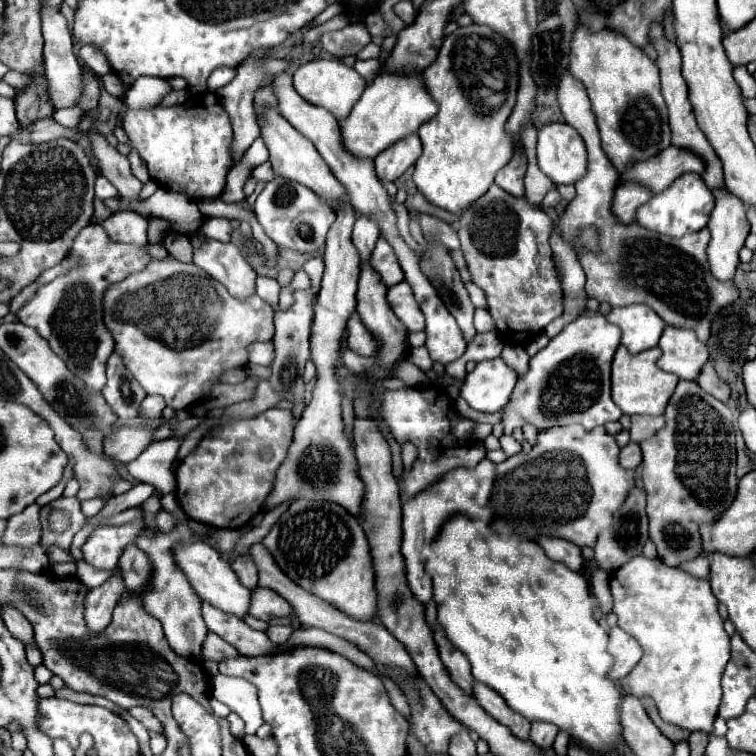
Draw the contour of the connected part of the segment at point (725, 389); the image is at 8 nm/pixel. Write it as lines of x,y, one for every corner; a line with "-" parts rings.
706,363
706,365
704,365
704,369
702,369
700,377
696,379
696,383
698,383
708,395
712,395
712,397
728,403
728,399
730,399
730,385
724,383
724,381
720,381
720,375
716,373
716,369
714,369
712,363

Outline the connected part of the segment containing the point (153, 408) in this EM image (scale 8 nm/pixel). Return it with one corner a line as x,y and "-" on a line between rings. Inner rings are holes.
146,395
144,401
140,403
140,413
138,417
144,417
144,419
158,419
162,409
164,409
164,399
160,395

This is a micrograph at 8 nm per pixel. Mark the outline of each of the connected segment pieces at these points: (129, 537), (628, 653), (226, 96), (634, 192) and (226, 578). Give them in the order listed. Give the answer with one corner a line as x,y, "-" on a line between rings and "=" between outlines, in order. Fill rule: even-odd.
142,521
120,525
120,527
100,527
82,547
84,561
96,569
114,569
118,565
120,551
134,543
146,525
=
620,627
610,629
608,651
614,657
614,667
610,673
610,679
614,681
620,681
622,677
626,677
642,657
642,649
638,641
632,635
624,633
=
248,57
244,63
238,65
236,69
236,77
222,89
218,89
218,95
222,97
222,105
226,109
226,113
230,115
230,121
232,121
232,129
234,129
234,143
232,143
232,157
234,157
234,163
240,161
242,153
252,145
252,141
260,135
260,129
258,129
258,121
256,121
256,113
254,113
254,105
252,105
252,99
254,99
254,93
260,89
260,85
266,81
266,79
272,79
276,77
276,73
282,73
284,69
288,67
288,61
282,61
282,59
274,59
274,57
=
618,185
612,201
612,211
622,223
632,223
636,219
636,209
650,201
652,193
640,189
640,185
=
196,539
192,543
178,543
174,547
174,559
202,601
208,601
212,607
216,607
224,613
232,613
240,619
244,619
248,615
248,605
252,601
254,591
240,585
240,579
232,571
230,563
216,551
214,545
210,545
204,539

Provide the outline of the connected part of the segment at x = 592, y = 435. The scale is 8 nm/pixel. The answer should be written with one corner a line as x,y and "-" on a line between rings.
566,425
566,427
552,427
538,431
536,445
530,449
530,453
516,453
508,457
504,463
492,463
488,459
480,461
476,469
454,469
452,473
446,473
444,479
440,479
436,485
424,489
416,497
412,497
402,507
402,555
406,559
406,579
422,603
428,603
432,599
432,579
428,577
428,571
424,569
428,557
430,557
430,541
436,541
436,535
440,533
442,525
454,517
454,515
466,515
470,519
492,519
488,525
498,533
516,533
522,539
536,539
538,535
548,537
564,537
578,547
592,547
596,545
596,537
600,535
600,529
612,521
612,513
620,509
624,503
624,497
630,493
632,487
636,487
636,471
624,469
618,463
620,447
616,439
606,433
604,427
596,429
584,429
582,425

